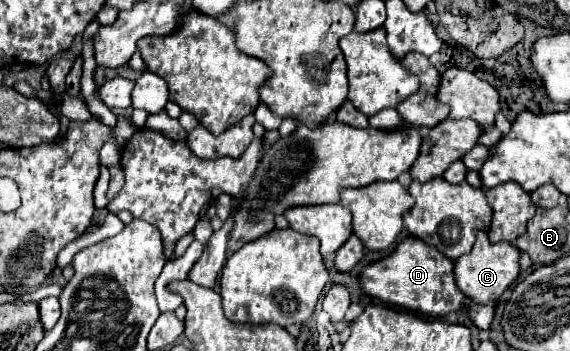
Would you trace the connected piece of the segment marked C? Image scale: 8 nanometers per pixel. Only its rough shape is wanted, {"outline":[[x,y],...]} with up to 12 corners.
{"outline":[[476,233],[454,261],[460,291],[494,303],[520,275],[512,243]]}

